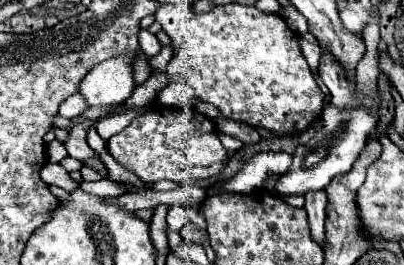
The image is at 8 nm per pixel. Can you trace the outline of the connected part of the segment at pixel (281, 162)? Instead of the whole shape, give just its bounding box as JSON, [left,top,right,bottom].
[223,153,291,193]

